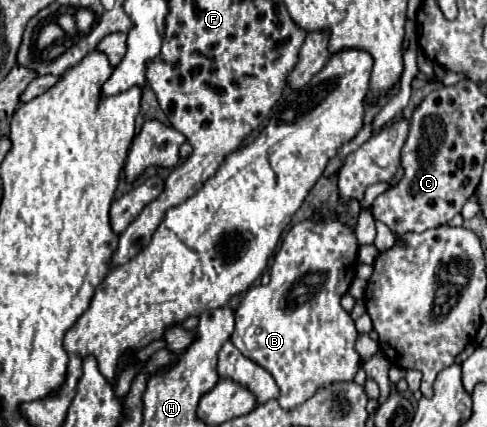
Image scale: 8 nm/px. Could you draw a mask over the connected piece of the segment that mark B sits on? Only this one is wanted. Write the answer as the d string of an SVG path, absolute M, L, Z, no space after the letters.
M308 218L292 226L292 230L286 234L270 268L268 286L252 286L236 308L236 326L230 340L246 358L272 374L280 386L278 404L284 410L304 404L320 388L328 388L336 382L350 382L360 368L360 356L354 350L358 330L350 314L340 306L340 298L348 292L350 282L356 276L356 258L358 240L352 228L338 220L314 222Z

